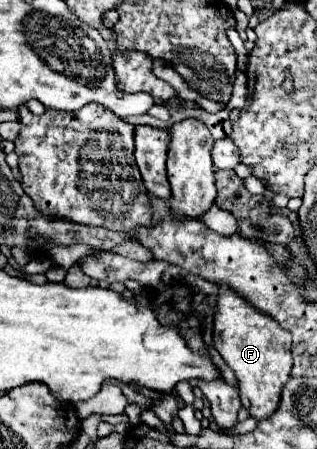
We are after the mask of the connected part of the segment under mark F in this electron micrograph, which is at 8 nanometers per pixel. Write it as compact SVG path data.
M218 284L218 290L220 294L214 308L214 346L240 380L242 406L256 420L264 420L280 404L280 390L290 378L290 336L286 330L280 330L280 324L272 316L254 310L228 284Z

